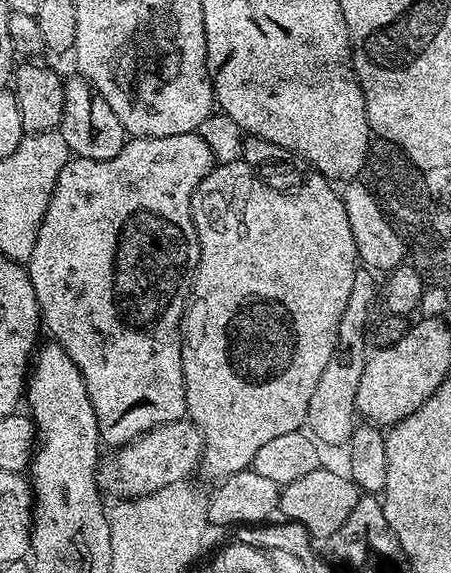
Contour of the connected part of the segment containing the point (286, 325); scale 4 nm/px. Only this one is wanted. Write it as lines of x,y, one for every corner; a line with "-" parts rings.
243,159
227,164
218,164
196,186
190,199
190,213
194,219
194,229
198,235
198,271
194,274
192,295
182,314
182,365
186,383
186,416
190,423
197,424
202,432
202,458
200,472
213,482
245,472
253,465
256,450
265,446
271,438
280,434
292,434
305,425
308,402
320,383
320,374
328,366
328,358
336,354
338,327
344,306
348,306
348,294
352,291
352,278
360,268
356,242
345,213
344,202
339,189
321,174
310,174
298,187
289,192
268,186

